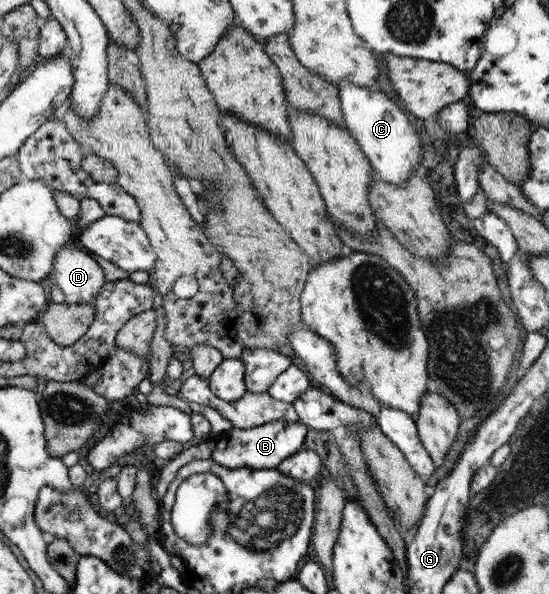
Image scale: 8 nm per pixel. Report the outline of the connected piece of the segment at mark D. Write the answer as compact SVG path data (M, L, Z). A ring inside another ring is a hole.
M71 243L56 253L52 272L42 281L45 288L58 287L65 295L65 302L71 304L92 304L106 283L103 269L87 252L76 249Z

